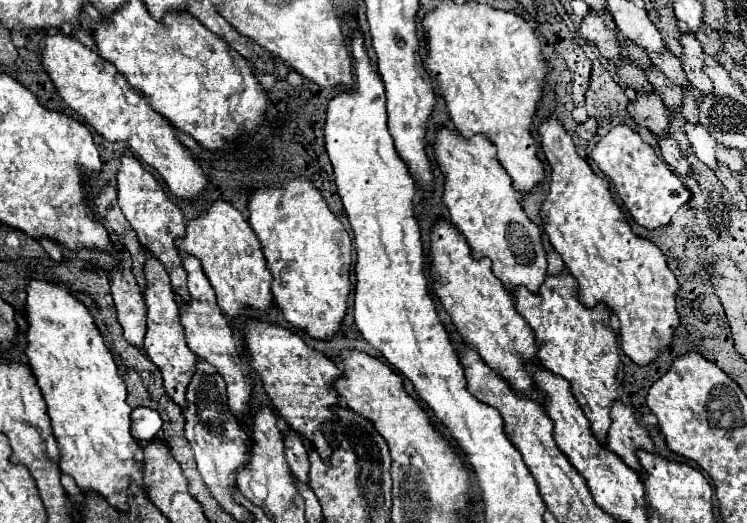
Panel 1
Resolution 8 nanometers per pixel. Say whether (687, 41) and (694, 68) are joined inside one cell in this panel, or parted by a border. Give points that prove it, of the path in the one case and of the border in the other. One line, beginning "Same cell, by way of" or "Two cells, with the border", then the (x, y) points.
Same cell, by way of (689, 55)

